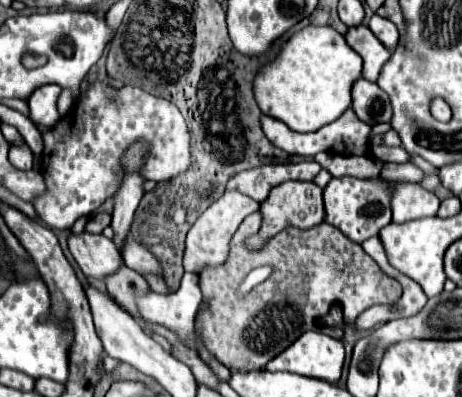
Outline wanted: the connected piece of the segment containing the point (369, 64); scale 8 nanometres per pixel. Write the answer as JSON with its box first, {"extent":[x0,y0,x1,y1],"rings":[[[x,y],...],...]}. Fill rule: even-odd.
{"extent":[344,25,390,81],"rings":[[[366,25],[350,27],[344,37],[346,37],[346,43],[358,55],[362,55],[362,61],[364,61],[362,77],[368,81],[376,81],[382,65],[390,59],[390,51],[374,37],[374,33]]]}

